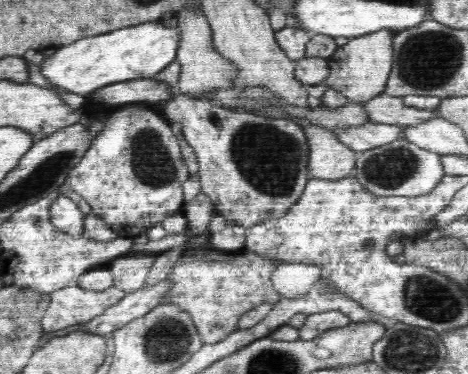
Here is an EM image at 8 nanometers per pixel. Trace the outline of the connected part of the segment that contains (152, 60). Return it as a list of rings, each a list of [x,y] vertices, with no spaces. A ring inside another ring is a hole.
[[[160,20],[140,22],[138,26],[124,26],[123,29],[58,47],[56,53],[44,58],[41,64],[42,75],[54,87],[88,99],[90,94],[105,85],[152,78],[162,72],[162,69],[177,60],[182,40],[183,29],[178,25],[166,26]]]

